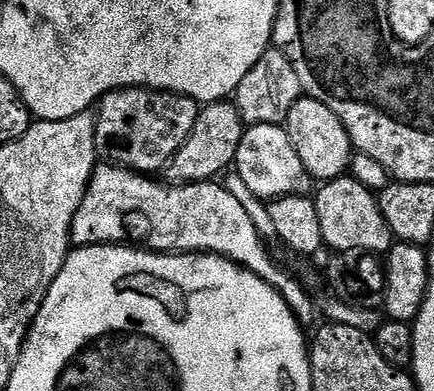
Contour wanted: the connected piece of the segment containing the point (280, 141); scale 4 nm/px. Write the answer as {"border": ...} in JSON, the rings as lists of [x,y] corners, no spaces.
{"border":[[[260,124],[251,126],[242,135],[242,143],[236,159],[236,174],[244,180],[249,193],[258,198],[273,200],[289,194],[301,194],[312,182],[306,173],[304,164],[290,138],[290,131],[285,125]]]}

